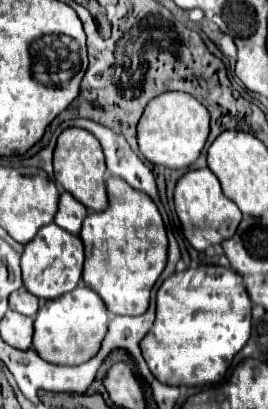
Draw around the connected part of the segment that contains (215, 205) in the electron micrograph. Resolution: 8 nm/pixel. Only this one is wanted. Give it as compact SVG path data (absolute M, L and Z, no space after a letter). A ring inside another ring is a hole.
M195 169L195 171L187 171L175 187L175 209L183 227L183 235L185 239L197 249L197 251L205 251L211 245L219 245L225 239L229 239L241 221L241 211L239 207L227 199L221 191L221 185L217 181L217 177L213 175L211 169Z

